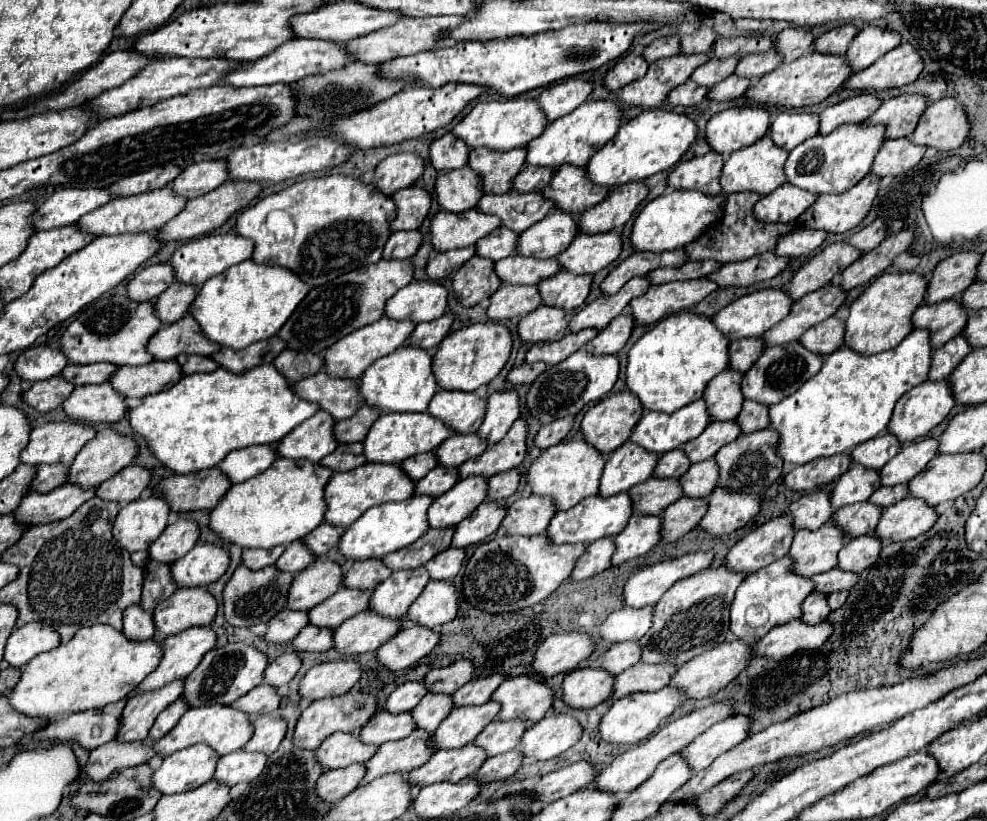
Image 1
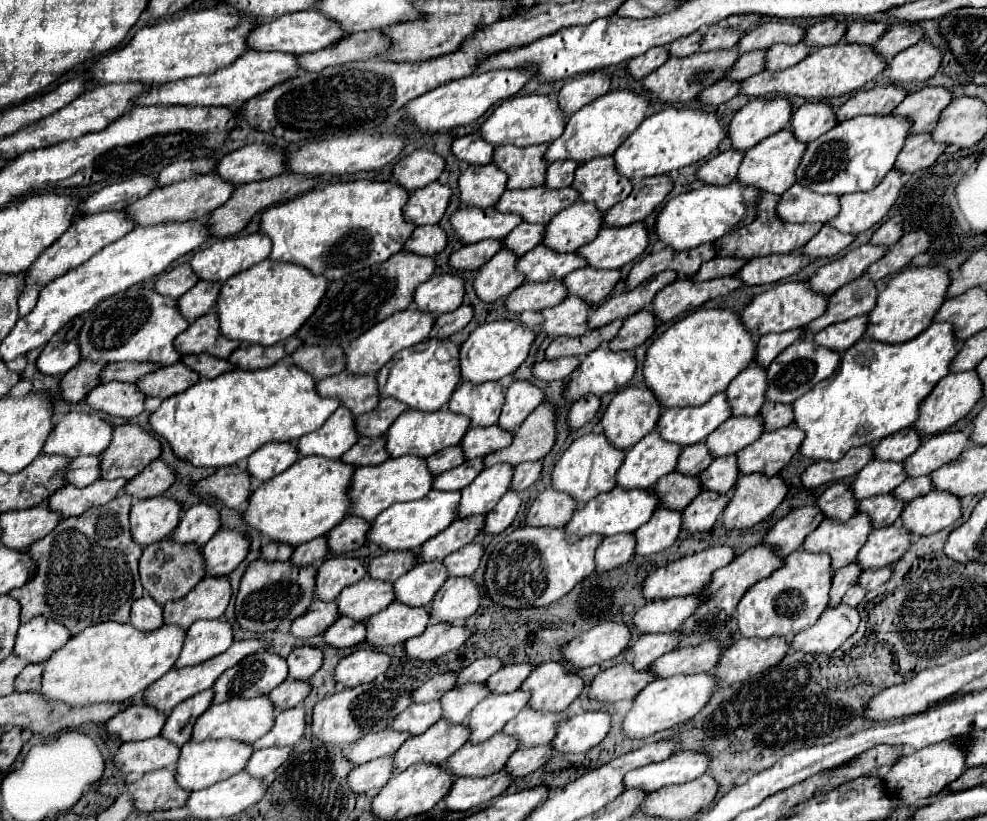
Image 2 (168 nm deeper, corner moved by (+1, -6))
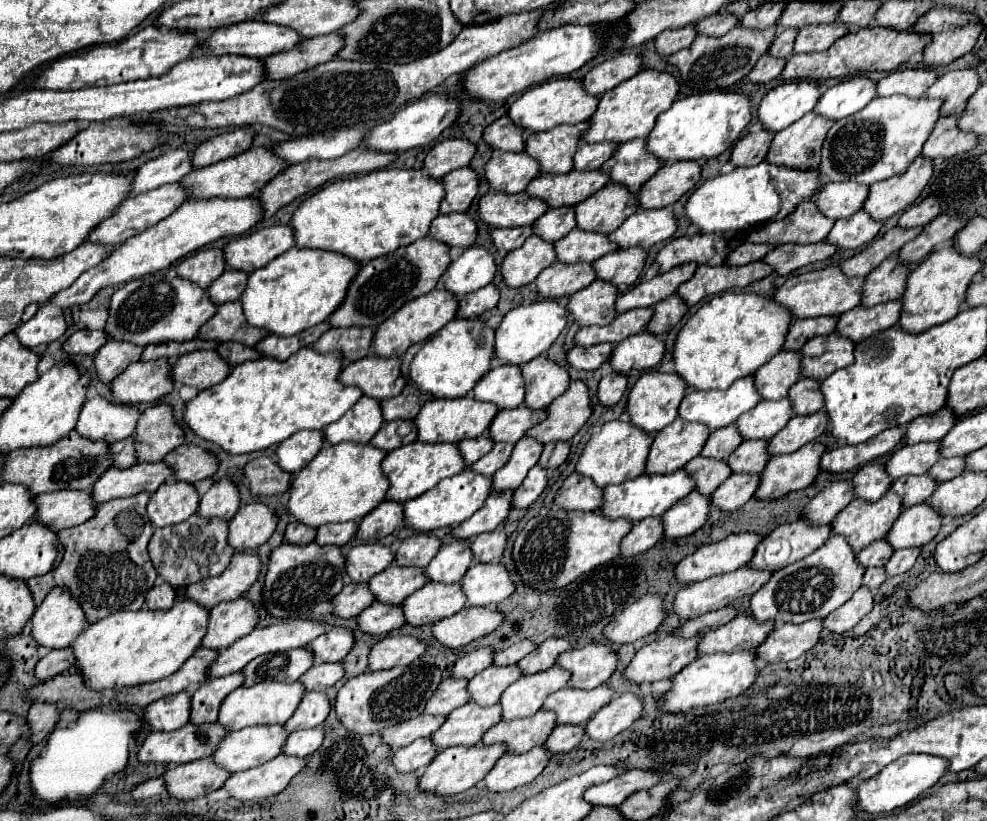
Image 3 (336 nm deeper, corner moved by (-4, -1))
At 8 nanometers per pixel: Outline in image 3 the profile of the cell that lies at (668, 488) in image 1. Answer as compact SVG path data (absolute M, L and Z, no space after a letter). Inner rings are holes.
M702 456L690 460L684 466L684 472L688 472L688 476L696 480L696 490L704 496L710 496L730 476L730 468L724 460L712 460Z

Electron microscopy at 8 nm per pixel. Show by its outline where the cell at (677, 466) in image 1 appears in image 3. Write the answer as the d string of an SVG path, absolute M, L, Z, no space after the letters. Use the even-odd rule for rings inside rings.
M730 424L728 428L720 428L720 432L712 432L700 452L700 456L704 458L716 458L716 460L724 460L728 458L734 448L740 444L740 434L734 430L734 424Z

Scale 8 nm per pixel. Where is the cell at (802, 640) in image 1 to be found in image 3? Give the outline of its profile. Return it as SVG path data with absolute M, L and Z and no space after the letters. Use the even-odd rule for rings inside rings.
M860 588L854 592L854 596L844 602L836 612L832 612L832 616L826 616L822 620L824 630L832 632L832 634L842 634L848 632L850 628L854 628L864 616L870 614L872 610L872 594L866 588Z

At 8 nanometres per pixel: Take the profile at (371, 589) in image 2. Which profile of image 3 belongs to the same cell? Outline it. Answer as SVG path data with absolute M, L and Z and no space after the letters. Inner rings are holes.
M392 564L390 568L372 576L368 580L368 588L370 588L370 592L374 594L374 598L378 602L398 606L400 600L404 600L406 596L410 596L412 592L422 588L426 582L428 580L426 580L422 570L418 570L418 568L400 568L400 566Z

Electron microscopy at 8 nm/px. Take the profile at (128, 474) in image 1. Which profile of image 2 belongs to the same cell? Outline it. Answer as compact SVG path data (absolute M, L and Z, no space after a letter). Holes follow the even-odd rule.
M155 459L135 479L127 483L125 493L133 495L135 499L157 497L157 495L163 495L175 483L175 479L177 479L175 471L165 461Z

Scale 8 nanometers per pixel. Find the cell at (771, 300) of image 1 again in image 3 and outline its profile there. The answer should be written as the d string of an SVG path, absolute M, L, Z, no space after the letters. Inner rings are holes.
M828 266L816 272L804 272L788 278L772 296L772 300L790 310L794 318L814 318L814 316L838 316L860 304L864 278L848 278L840 272L838 266Z

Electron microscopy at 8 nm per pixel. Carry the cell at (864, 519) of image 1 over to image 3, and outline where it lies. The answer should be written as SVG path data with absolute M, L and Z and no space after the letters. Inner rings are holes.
M924 474L924 476L902 476L900 480L894 480L890 486L890 490L902 498L904 508L926 502L932 496L934 488L936 488L936 484L934 484L934 480L930 480L928 474Z

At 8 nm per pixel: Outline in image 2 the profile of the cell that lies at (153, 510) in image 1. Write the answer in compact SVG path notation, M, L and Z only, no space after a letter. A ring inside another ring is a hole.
M151 497L135 501L131 507L131 533L133 539L147 547L161 541L179 525L181 503L171 497Z

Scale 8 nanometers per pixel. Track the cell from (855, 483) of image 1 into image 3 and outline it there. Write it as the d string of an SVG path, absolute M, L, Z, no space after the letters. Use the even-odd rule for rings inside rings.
M924 442L914 446L900 446L886 462L886 474L896 480L908 474L926 474L940 458L940 442Z

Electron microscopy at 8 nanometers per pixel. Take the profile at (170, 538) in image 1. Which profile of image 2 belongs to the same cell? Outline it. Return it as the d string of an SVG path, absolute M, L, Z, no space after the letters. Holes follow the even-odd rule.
M195 503L185 511L179 527L173 531L173 537L179 543L195 543L203 547L219 531L219 527L219 509L209 503Z

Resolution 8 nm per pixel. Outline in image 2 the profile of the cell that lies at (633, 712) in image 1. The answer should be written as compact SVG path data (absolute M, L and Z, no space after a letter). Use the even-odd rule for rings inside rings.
M709 673L679 675L679 677L667 677L663 681L653 681L635 697L633 709L625 715L623 731L631 739L643 739L657 731L671 729L695 717L703 709L703 705L707 705L707 701L713 697L717 687L719 687L719 681Z

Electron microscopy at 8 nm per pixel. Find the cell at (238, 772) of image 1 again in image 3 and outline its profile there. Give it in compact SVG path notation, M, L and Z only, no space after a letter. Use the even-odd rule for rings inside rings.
M310 728L310 730L300 730L300 732L292 732L284 746L282 752L284 756L298 756L298 758L306 758L308 754L312 754L320 744L322 744L322 728Z

